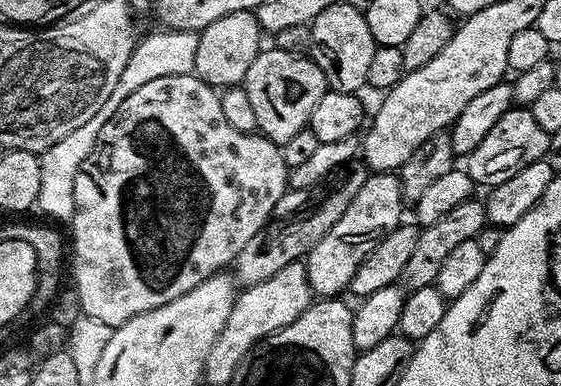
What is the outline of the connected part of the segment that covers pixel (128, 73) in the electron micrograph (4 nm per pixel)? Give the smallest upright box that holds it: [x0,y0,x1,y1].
[37,28,198,224]

